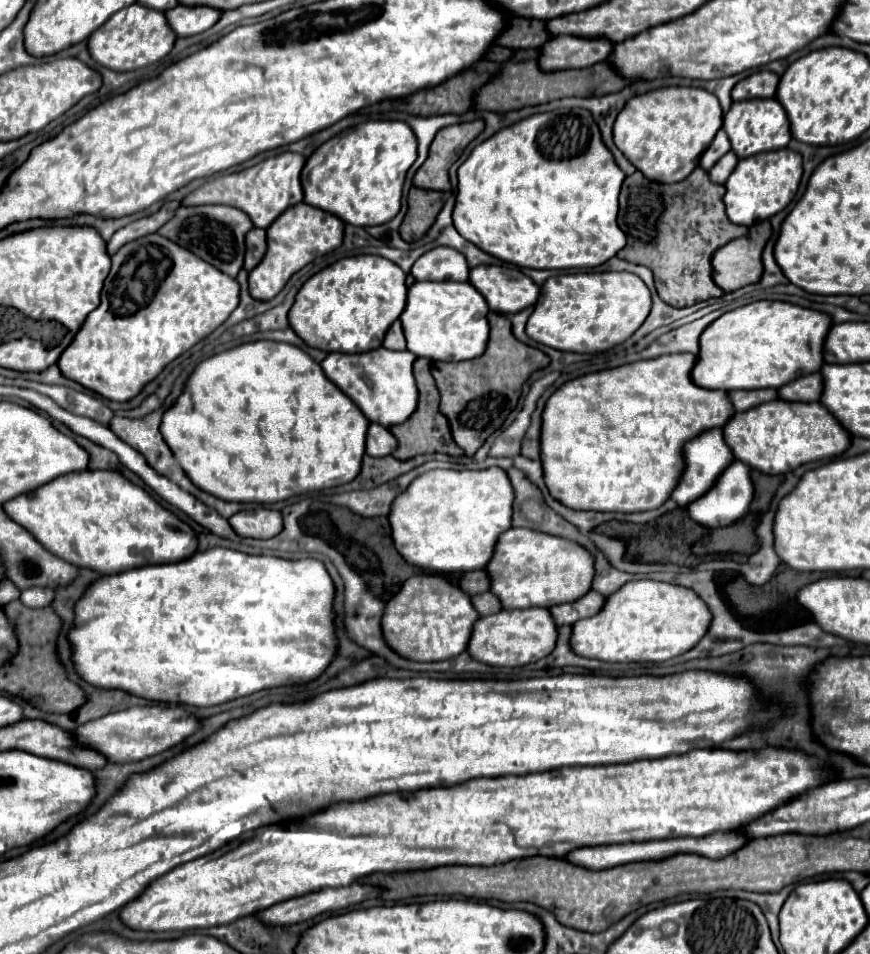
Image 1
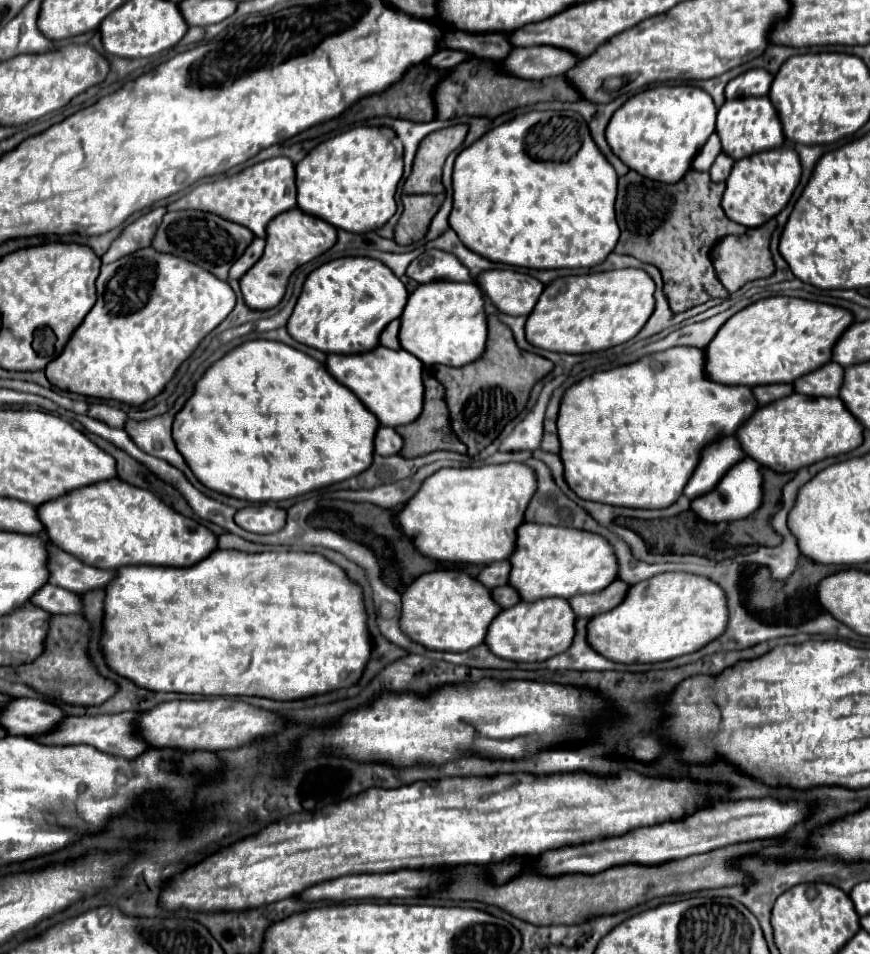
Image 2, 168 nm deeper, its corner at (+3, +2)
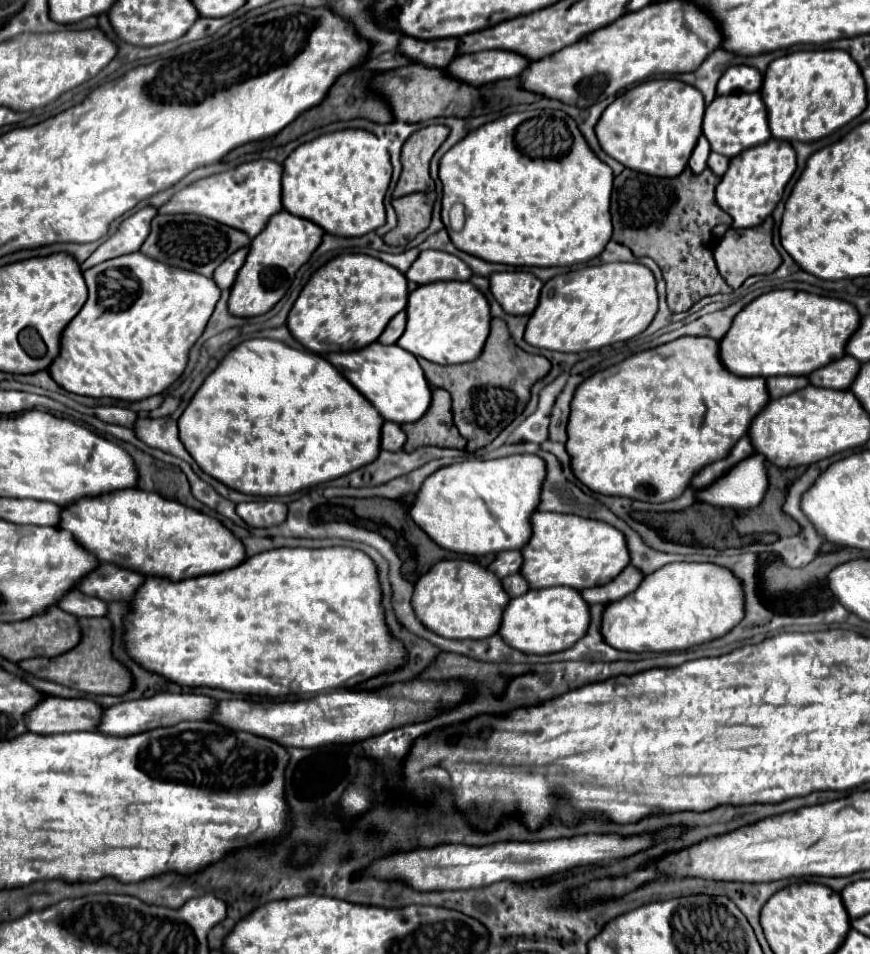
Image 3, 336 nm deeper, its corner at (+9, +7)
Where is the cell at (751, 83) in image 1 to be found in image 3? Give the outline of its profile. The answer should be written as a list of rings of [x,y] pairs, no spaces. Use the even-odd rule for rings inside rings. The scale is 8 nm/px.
[[[747,65],[729,67],[721,75],[721,81],[717,83],[717,95],[759,91],[761,89],[761,81],[763,81],[763,77],[755,67],[747,67]]]

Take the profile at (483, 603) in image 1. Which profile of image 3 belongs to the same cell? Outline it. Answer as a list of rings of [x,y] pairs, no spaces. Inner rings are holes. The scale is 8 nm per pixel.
[[[519,573],[505,577],[505,579],[503,579],[503,587],[505,587],[505,591],[507,591],[511,597],[519,597],[519,595],[523,595],[523,593],[527,593],[527,591],[531,589],[529,583],[527,583]]]

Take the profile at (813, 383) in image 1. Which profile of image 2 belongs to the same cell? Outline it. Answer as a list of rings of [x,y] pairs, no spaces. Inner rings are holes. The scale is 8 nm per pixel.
[[[827,362],[825,366],[797,378],[793,382],[795,392],[803,396],[837,396],[843,382],[843,368],[835,362]]]

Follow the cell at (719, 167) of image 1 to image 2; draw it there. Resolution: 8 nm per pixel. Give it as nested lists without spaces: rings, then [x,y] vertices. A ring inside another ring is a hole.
[[[721,152],[721,154],[715,158],[715,162],[713,162],[711,170],[709,170],[713,182],[725,182],[727,176],[729,176],[729,172],[731,172],[731,166],[733,166],[733,158],[729,158],[727,154]]]

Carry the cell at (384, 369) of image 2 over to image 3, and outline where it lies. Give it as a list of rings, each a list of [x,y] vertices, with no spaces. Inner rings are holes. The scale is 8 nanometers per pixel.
[[[375,341],[359,351],[329,353],[325,359],[333,363],[345,375],[345,379],[375,405],[385,421],[395,421],[399,425],[419,421],[429,409],[431,387],[423,375],[423,369],[417,357],[399,345],[381,345]]]

